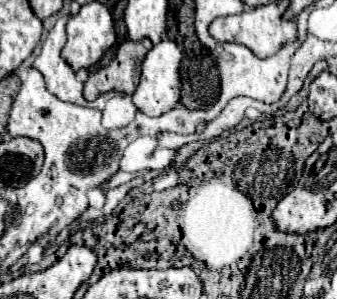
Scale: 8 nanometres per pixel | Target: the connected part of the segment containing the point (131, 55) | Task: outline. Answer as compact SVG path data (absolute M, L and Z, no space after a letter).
M125 40L113 62L93 74L89 74L85 82L85 98L95 100L99 94L105 94L109 90L117 90L123 94L133 94L139 82L139 64L145 60L147 52L151 50L151 40Z

